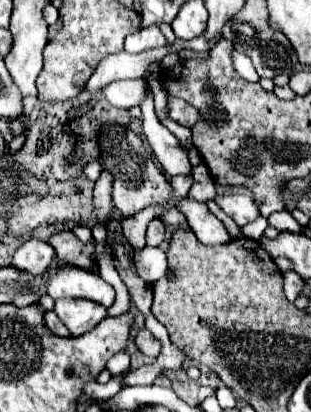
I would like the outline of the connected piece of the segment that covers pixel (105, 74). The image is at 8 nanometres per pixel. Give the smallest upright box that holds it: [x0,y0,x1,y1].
[86,35,214,91]

